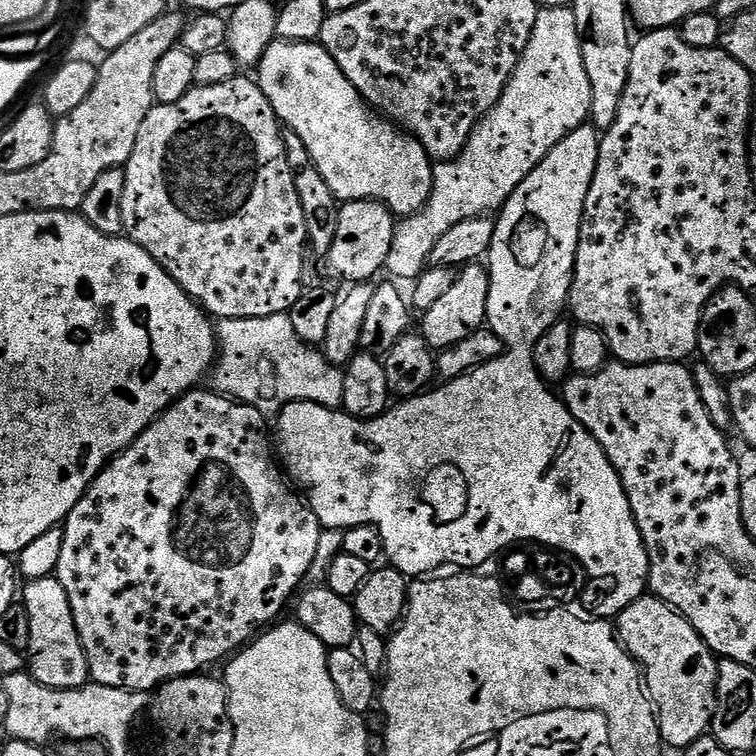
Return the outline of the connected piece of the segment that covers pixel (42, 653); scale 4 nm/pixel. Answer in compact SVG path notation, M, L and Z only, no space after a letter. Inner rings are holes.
M55 575L27 581L22 588L22 603L30 614L30 642L26 649L30 675L42 686L58 690L81 688L89 683L88 659L74 626L66 590L62 590Z

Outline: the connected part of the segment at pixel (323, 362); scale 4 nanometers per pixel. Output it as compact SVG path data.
M288 314L219 321L218 355L214 361L215 391L265 414L279 413L280 409L296 400L309 400L333 410L339 409L342 405L344 373L324 357L323 351L316 349L315 352L307 343L309 341L294 330L294 322Z

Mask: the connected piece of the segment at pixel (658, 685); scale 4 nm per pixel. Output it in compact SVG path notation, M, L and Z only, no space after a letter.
M651 594L642 595L630 606L619 609L614 627L624 649L640 666L648 699L660 721L661 741L669 749L689 748L711 729L712 716L716 713L716 653L708 649L698 630L690 626L681 612Z

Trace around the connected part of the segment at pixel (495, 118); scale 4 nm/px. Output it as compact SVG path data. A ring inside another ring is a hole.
M540 8L536 14L534 30L530 34L530 42L526 42L526 50L517 62L502 98L498 98L496 105L477 122L466 146L456 155L456 159L439 161L433 167L432 192L424 207L412 215L405 215L397 223L396 233L390 242L387 275L397 276L392 277L397 281L415 281L429 267L428 255L430 250L434 250L434 242L438 242L438 238L442 238L442 234L446 234L450 226L458 226L458 222L492 214L503 208L510 194L518 190L518 186L539 166L542 158L550 154L555 144L562 142L566 134L589 119L589 110L590 78L586 78L586 66L582 66L582 46L574 14L571 8Z

